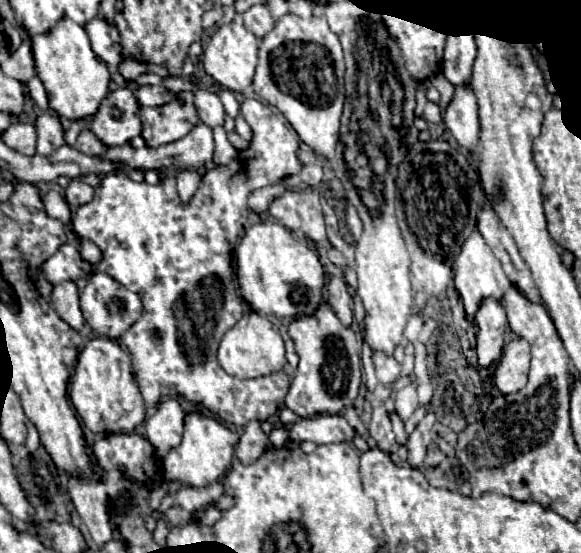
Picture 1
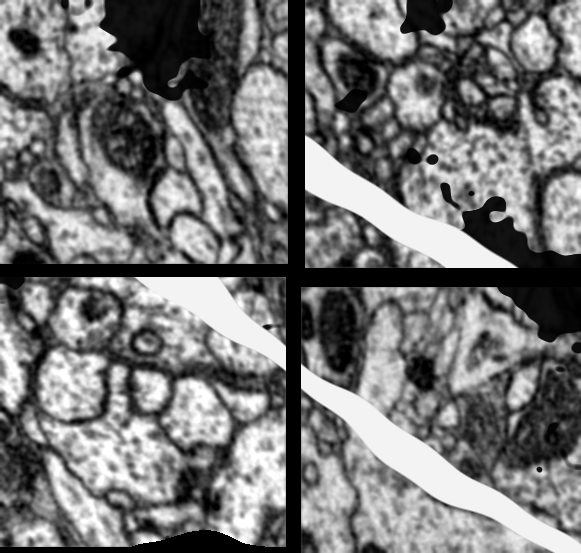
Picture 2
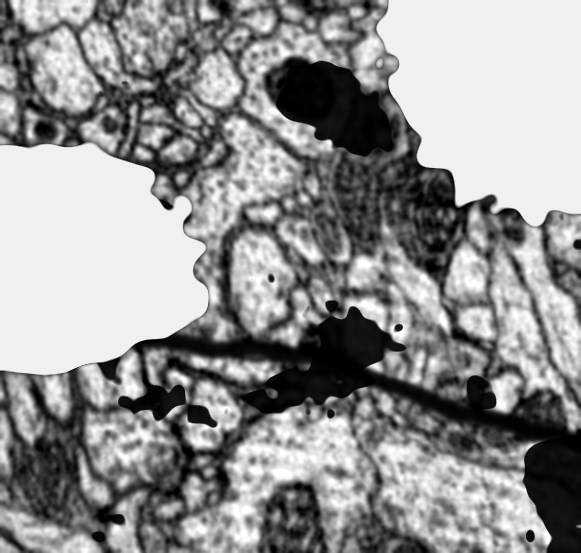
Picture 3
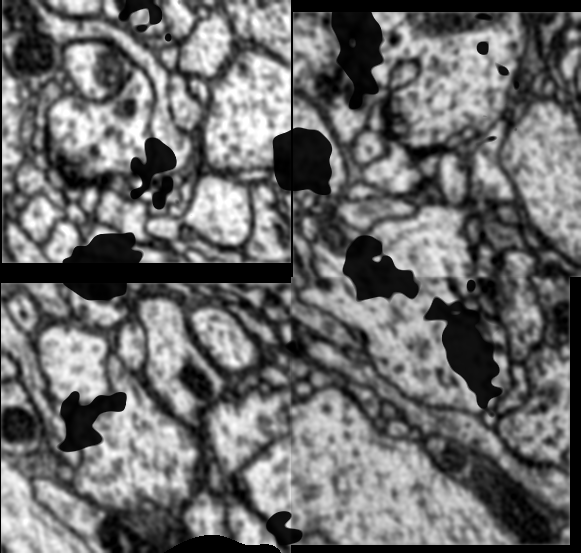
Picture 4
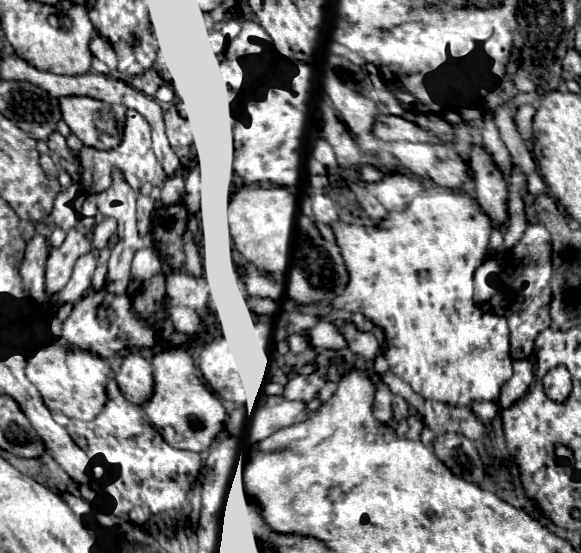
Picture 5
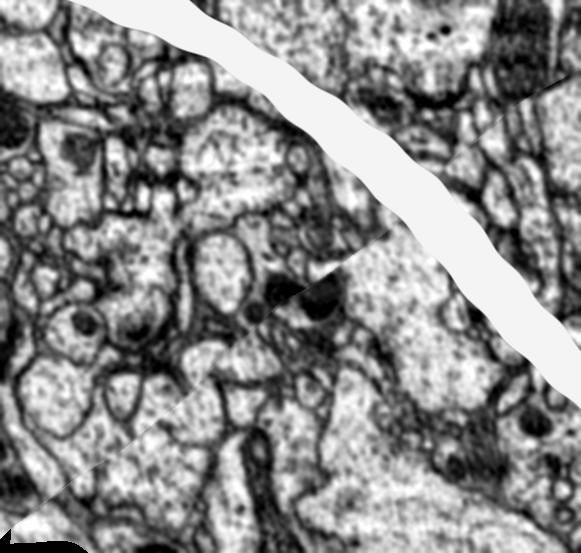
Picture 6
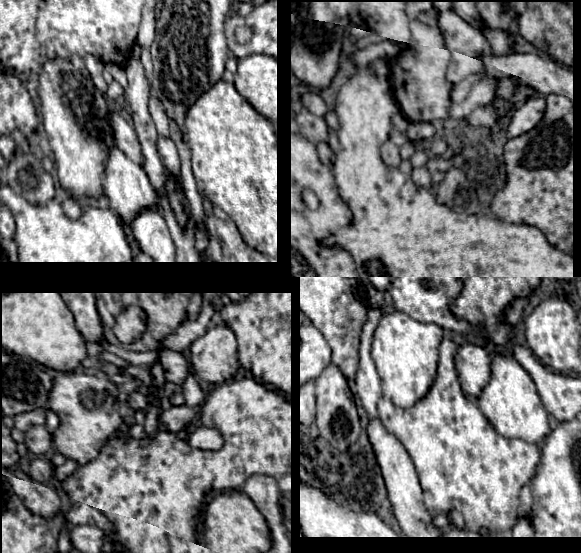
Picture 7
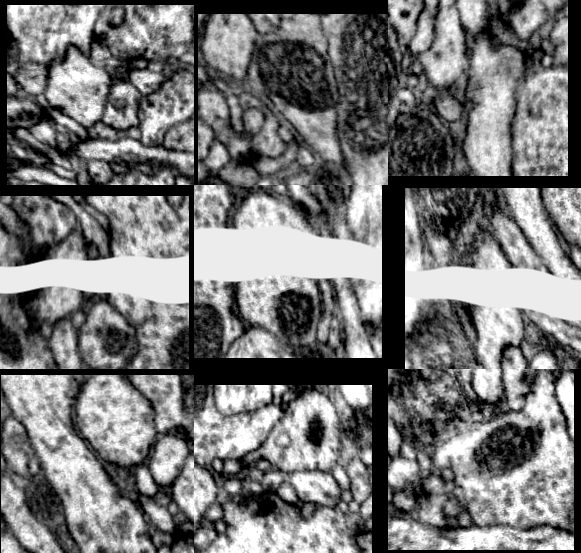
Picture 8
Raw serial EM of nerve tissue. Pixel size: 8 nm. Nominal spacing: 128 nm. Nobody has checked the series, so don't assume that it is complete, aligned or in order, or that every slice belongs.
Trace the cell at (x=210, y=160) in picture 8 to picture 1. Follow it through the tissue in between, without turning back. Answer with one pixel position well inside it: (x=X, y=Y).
(x=224, y=151)

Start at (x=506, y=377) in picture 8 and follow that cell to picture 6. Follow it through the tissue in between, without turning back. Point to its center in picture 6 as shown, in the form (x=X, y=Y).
(x=517, y=389)

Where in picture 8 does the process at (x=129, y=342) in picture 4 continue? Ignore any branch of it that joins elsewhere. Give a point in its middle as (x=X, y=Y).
(x=169, y=453)

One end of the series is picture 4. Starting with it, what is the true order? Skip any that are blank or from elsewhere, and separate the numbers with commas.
4, 5, 6, 7, 2, 3, 1, 8

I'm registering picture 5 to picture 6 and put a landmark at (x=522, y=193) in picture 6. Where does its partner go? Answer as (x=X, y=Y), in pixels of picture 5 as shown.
(x=527, y=218)

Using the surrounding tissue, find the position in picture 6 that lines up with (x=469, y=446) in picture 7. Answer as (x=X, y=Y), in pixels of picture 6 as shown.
(x=146, y=454)

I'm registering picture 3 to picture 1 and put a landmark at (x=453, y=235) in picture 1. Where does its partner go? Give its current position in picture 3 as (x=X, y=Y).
(x=446, y=254)

